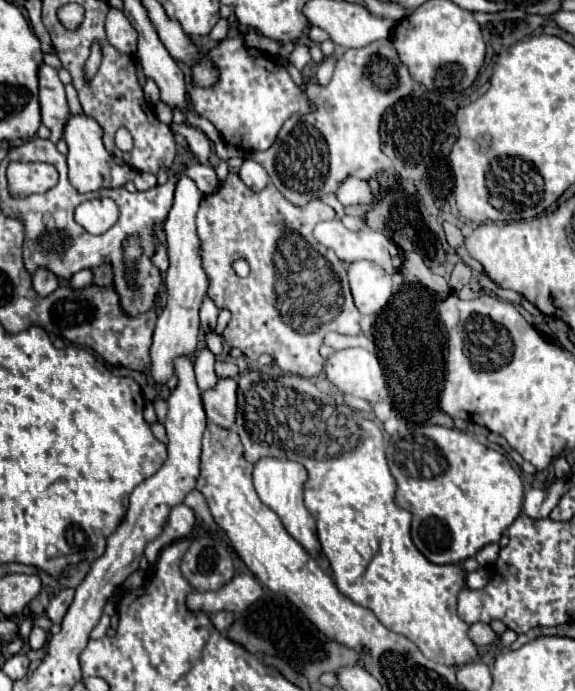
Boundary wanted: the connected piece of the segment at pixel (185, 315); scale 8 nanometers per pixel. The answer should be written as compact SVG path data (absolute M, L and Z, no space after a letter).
M181 173L175 183L175 201L165 221L169 253L169 271L165 277L167 305L155 323L151 345L151 375L157 383L165 383L173 375L173 359L179 355L191 355L199 341L199 309L209 289L209 277L199 257L199 235L195 227L195 215L201 199L203 193L197 189L197 185L185 173Z

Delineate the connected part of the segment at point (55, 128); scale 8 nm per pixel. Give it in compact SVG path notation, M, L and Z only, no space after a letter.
M41 65L39 69L39 99L41 99L43 125L51 131L49 139L57 143L63 135L65 123L71 113L69 113L63 83L57 77L57 71L49 65Z

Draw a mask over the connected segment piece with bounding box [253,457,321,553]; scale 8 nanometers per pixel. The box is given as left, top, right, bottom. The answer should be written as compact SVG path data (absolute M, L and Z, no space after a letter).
M261 457L253 469L253 485L255 485L255 491L257 491L259 499L263 501L263 505L267 505L271 511L275 511L279 515L279 519L285 525L285 529L289 531L289 535L293 539L297 539L309 553L319 553L321 545L317 541L315 519L303 505L303 483L305 481L307 481L307 469L289 459Z

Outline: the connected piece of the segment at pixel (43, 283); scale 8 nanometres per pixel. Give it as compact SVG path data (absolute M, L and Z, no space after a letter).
M37 269L33 273L33 289L39 293L39 297L51 295L59 287L59 279L47 271L47 269Z

